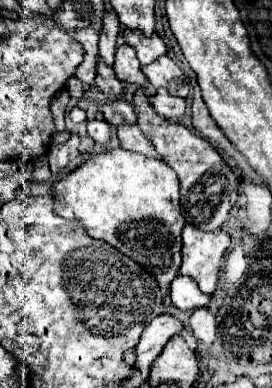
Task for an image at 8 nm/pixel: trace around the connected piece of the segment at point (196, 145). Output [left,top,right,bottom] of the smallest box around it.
[133,90,239,232]

